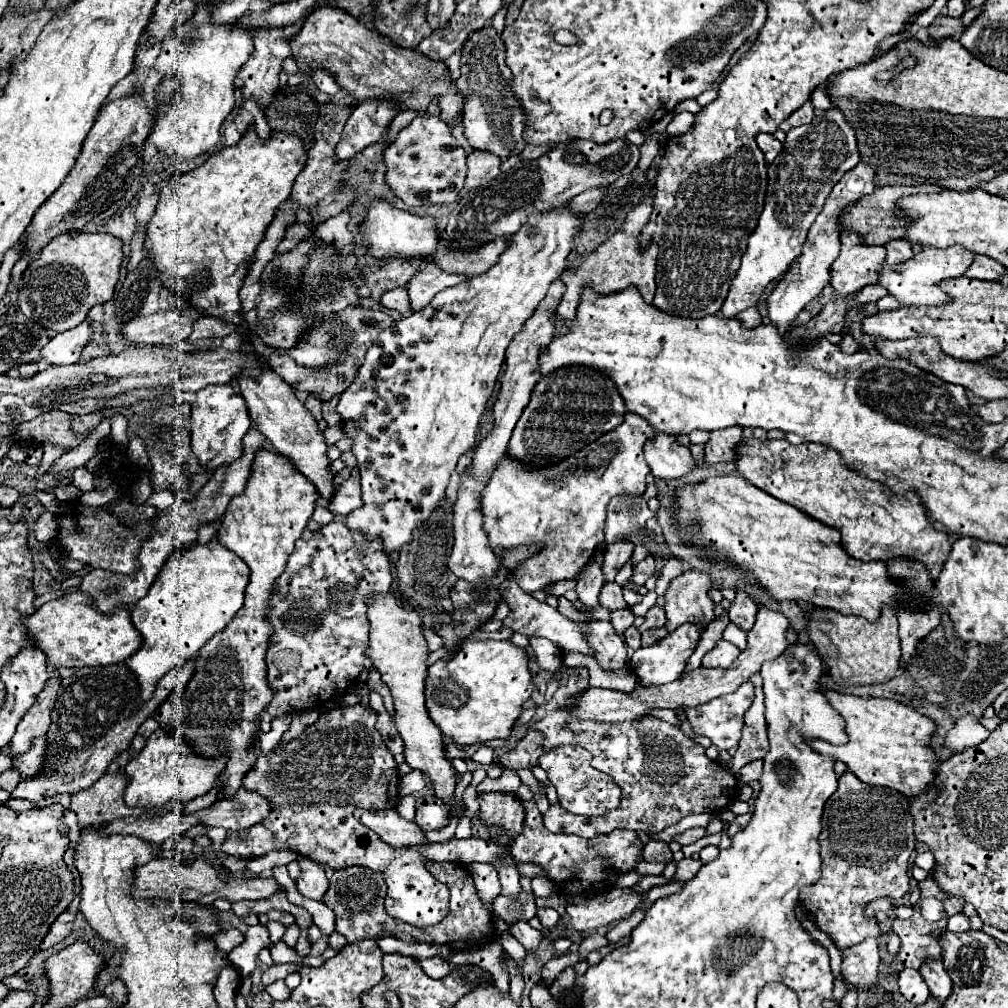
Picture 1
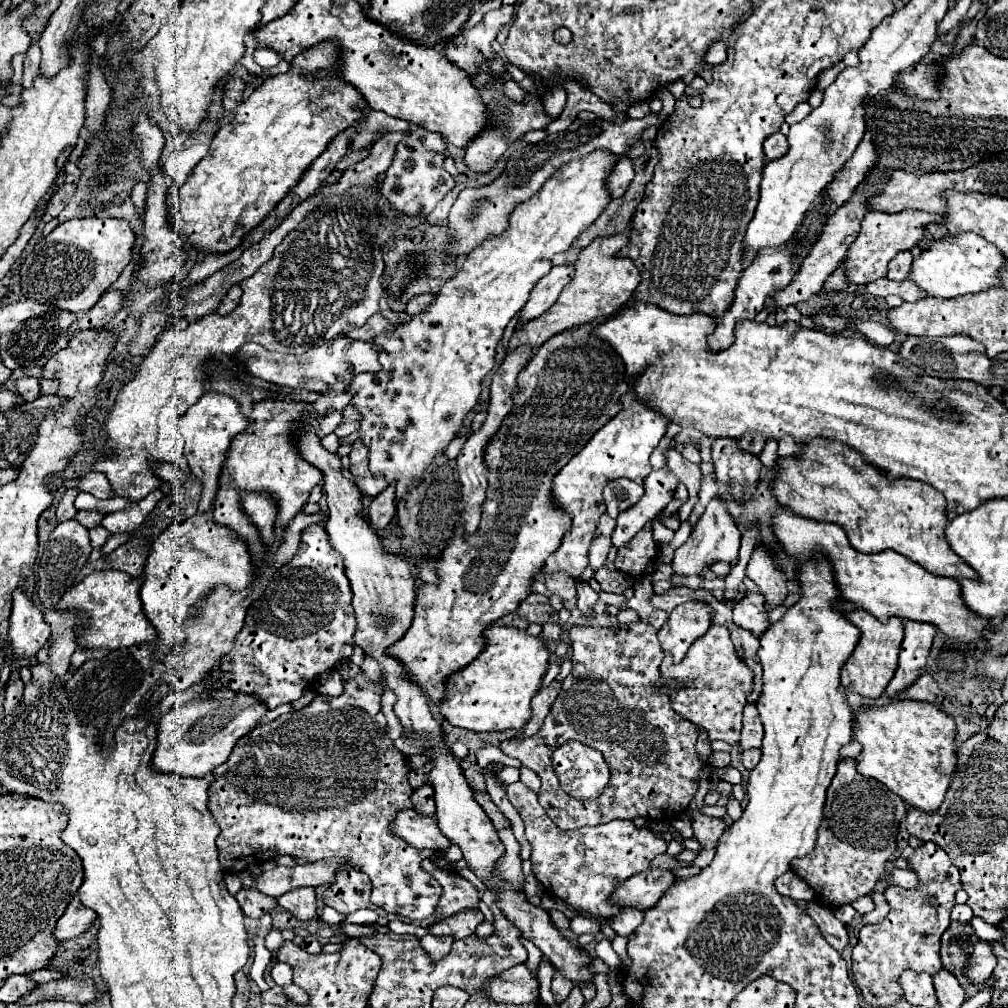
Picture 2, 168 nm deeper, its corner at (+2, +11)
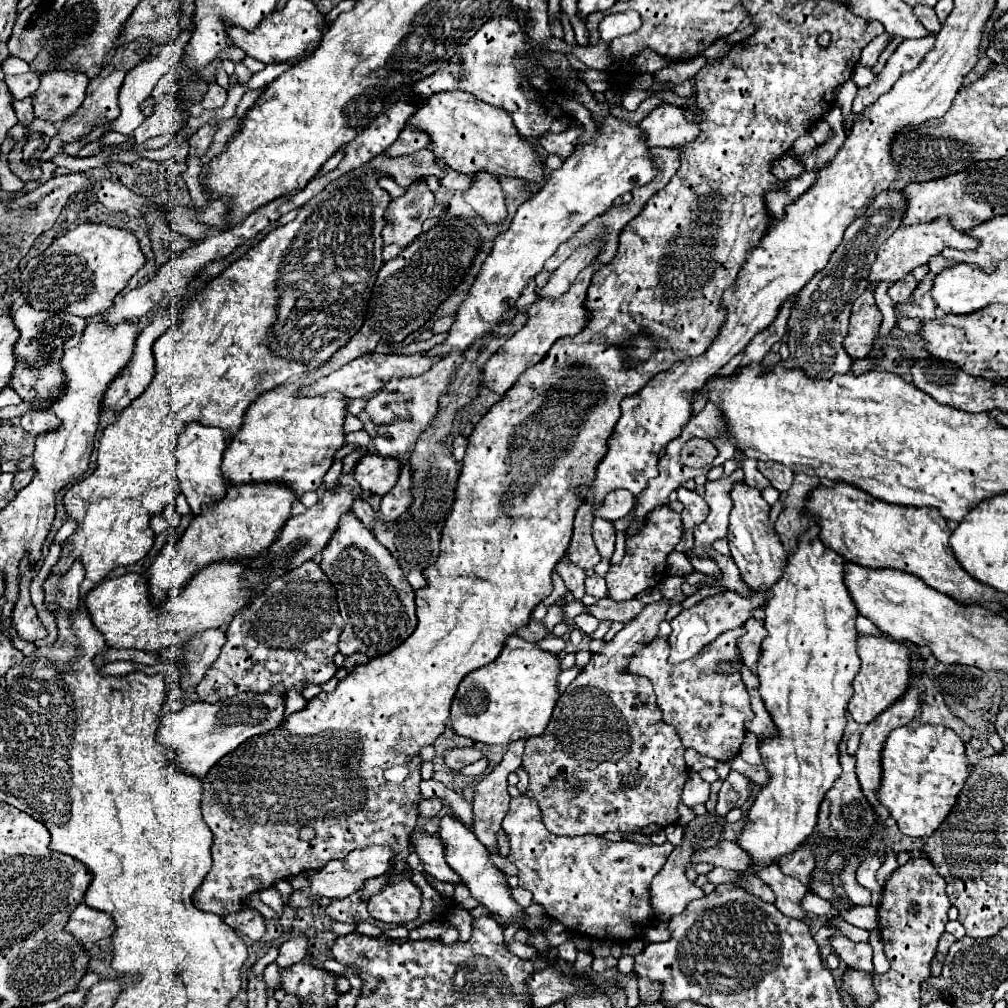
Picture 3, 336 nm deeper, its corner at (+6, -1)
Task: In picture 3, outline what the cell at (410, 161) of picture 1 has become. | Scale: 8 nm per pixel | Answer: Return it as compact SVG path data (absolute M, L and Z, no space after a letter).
M415 180L407 192L399 198L393 198L385 210L385 228L383 242L397 242L399 246L411 244L419 234L423 222L429 218L431 208L435 206L435 194L423 180Z

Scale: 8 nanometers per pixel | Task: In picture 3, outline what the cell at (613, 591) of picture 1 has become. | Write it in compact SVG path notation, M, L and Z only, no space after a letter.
M593 574L591 578L585 580L585 590L587 590L587 594L591 594L591 596L595 596L595 598L605 598L605 596L609 596L605 578L601 578L601 576L597 576L597 574Z

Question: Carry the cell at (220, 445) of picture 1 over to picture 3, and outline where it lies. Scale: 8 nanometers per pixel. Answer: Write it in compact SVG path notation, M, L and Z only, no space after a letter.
M201 422L185 424L179 436L177 478L179 478L179 488L185 494L193 514L201 514L203 504L213 504L215 500L221 500L227 492L225 480L221 480L221 456L223 456L225 444L227 444L227 436L223 428L205 426Z

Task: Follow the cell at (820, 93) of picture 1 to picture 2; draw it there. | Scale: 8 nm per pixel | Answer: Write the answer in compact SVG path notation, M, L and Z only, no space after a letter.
M839 62L839 64L827 68L825 72L821 72L821 76L819 76L819 80L817 80L817 88L819 88L819 90L825 90L825 88L837 78L837 74L839 74L843 68L845 68L845 64Z

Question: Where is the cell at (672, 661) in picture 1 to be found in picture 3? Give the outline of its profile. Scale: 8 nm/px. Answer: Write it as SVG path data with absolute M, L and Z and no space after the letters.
M727 590L723 594L711 596L701 600L699 604L683 610L679 616L675 616L671 620L671 636L669 636L669 646L671 646L671 654L669 654L669 662L677 664L683 660L689 660L693 656L697 656L707 644L711 644L711 640L717 638L717 634L723 634L727 630L739 628L755 608L759 608L763 602L767 600L767 592L753 592L751 598L743 598L733 590Z

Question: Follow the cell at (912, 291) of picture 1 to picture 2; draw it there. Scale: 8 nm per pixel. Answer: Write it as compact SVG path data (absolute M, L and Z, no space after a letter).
M963 232L961 236L949 236L947 240L933 240L927 250L915 258L909 280L917 282L921 290L935 298L955 298L963 294L975 294L993 286L1001 286L999 272L1005 266L1005 256L989 244L985 238L973 232Z

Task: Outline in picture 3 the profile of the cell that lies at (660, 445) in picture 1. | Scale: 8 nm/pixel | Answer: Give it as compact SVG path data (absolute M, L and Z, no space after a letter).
M685 486L677 488L677 498L679 502L683 502L685 510L681 512L681 520L683 520L683 530L693 530L697 524L701 524L701 520L705 520L709 508L705 504L705 500L695 492L695 490L687 490Z

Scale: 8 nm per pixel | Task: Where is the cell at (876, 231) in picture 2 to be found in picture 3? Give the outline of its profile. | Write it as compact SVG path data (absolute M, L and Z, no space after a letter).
M939 218L935 222L927 222L927 224L915 224L915 226L901 226L897 228L877 250L877 258L871 266L869 272L869 284L877 286L879 282L897 282L901 280L905 274L909 274L915 266L927 264L931 256L937 256L945 246L953 246L957 250L971 250L977 248L977 240L965 236L963 232L955 230L949 220Z

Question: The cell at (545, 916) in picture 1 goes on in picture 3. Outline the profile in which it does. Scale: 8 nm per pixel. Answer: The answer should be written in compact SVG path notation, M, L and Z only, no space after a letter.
M567 940L567 942L563 942L563 944L557 946L557 954L559 954L559 958L565 960L565 962L575 962L577 948L575 948L575 944L573 944L571 940Z

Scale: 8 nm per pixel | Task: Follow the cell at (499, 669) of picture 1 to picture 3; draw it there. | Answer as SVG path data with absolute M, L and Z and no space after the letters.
M509 636L501 654L491 664L469 672L461 680L449 716L455 734L483 744L511 744L519 738L539 736L559 698L557 676L559 660L555 654L519 636Z

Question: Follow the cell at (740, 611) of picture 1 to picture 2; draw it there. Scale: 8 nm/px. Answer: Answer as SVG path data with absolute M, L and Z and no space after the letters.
M747 592L747 596L733 606L733 620L737 626L753 632L755 636L761 636L771 624L765 612L763 596Z

